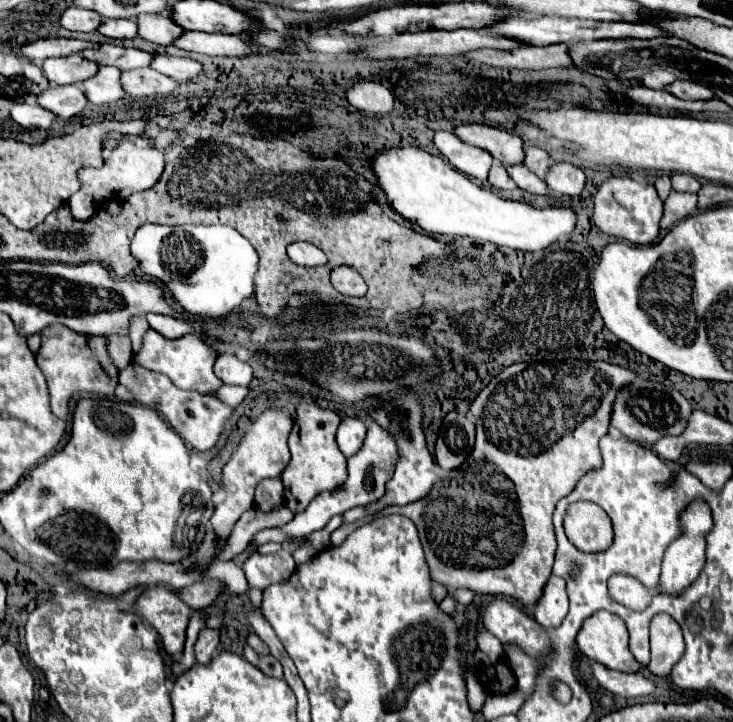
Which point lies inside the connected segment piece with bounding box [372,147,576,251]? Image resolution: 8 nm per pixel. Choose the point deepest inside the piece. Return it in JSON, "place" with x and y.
{"place":[425,189]}

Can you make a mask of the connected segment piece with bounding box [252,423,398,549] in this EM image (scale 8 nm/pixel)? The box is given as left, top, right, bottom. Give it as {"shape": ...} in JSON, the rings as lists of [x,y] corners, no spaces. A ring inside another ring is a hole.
{"shape":[[[372,423],[368,427],[368,435],[364,439],[364,445],[358,453],[354,453],[352,457],[348,457],[348,481],[346,487],[342,489],[334,489],[334,491],[322,491],[308,507],[306,511],[298,513],[288,525],[280,527],[280,529],[262,529],[260,533],[254,535],[252,543],[258,549],[264,543],[286,543],[290,537],[302,537],[302,535],[310,535],[312,531],[320,531],[328,525],[328,521],[334,515],[340,515],[352,507],[360,507],[360,505],[368,505],[374,503],[376,499],[382,497],[384,493],[384,485],[390,479],[390,475],[394,473],[394,463],[398,461],[398,453],[394,449],[394,439],[390,439],[390,435],[386,435],[386,431],[382,431],[376,423]]]}

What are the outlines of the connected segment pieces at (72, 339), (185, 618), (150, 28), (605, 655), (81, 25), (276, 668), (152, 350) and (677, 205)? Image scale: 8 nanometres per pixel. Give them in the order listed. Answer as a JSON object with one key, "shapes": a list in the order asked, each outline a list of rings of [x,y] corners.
{"shapes":[[[[48,327],[42,335],[42,347],[36,355],[36,363],[46,377],[50,391],[50,405],[54,415],[60,419],[70,417],[72,397],[78,393],[100,393],[114,395],[114,387],[118,385],[118,369],[110,363],[106,355],[106,339],[104,337],[86,337],[70,331],[68,327]]],[[[148,587],[134,603],[132,611],[158,631],[162,647],[168,655],[182,653],[186,627],[190,621],[190,607],[172,591],[166,587]]],[[[142,15],[142,19],[138,19],[138,31],[140,37],[156,45],[172,45],[186,33],[186,29],[178,27],[170,15]]],[[[598,611],[584,621],[576,643],[580,647],[580,653],[610,669],[626,673],[642,671],[642,665],[630,653],[628,639],[630,637],[626,623],[618,615]]],[[[68,7],[62,17],[60,25],[68,31],[98,31],[98,27],[104,23],[104,17],[98,15],[96,11],[88,11],[82,7]]],[[[246,645],[246,647],[244,647],[244,657],[246,657],[254,667],[258,667],[260,671],[264,671],[266,675],[278,677],[278,679],[284,677],[284,669],[282,669],[280,661],[278,661],[274,655],[258,655],[256,651],[252,651],[252,649]]],[[[148,329],[142,337],[140,351],[134,353],[134,363],[138,363],[140,367],[166,375],[178,389],[198,391],[198,393],[204,393],[204,395],[216,391],[222,385],[222,381],[212,371],[214,361],[216,361],[216,353],[196,333],[186,333],[178,339],[168,339],[168,337],[160,335],[158,331]]],[[[672,191],[670,197],[664,201],[664,217],[660,221],[660,227],[668,229],[686,217],[694,215],[698,211],[698,195],[694,193],[678,193]]]]}

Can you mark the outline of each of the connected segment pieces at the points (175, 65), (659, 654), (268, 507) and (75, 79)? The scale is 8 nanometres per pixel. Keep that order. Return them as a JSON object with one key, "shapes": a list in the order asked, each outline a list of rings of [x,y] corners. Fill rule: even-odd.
{"shapes":[[[[156,55],[152,69],[176,79],[176,81],[190,81],[196,75],[200,75],[204,71],[200,61],[194,59],[186,59],[186,57],[172,57],[172,55]]],[[[659,613],[653,617],[649,631],[651,661],[648,669],[656,677],[668,677],[684,651],[682,629],[670,615]]],[[[272,477],[272,479],[264,479],[258,483],[256,487],[256,507],[260,511],[272,511],[274,505],[282,503],[282,481],[280,477]]],[[[70,55],[70,57],[46,59],[42,63],[42,69],[44,69],[44,75],[50,79],[50,83],[70,85],[70,83],[82,83],[94,77],[100,65],[82,55]]]]}

